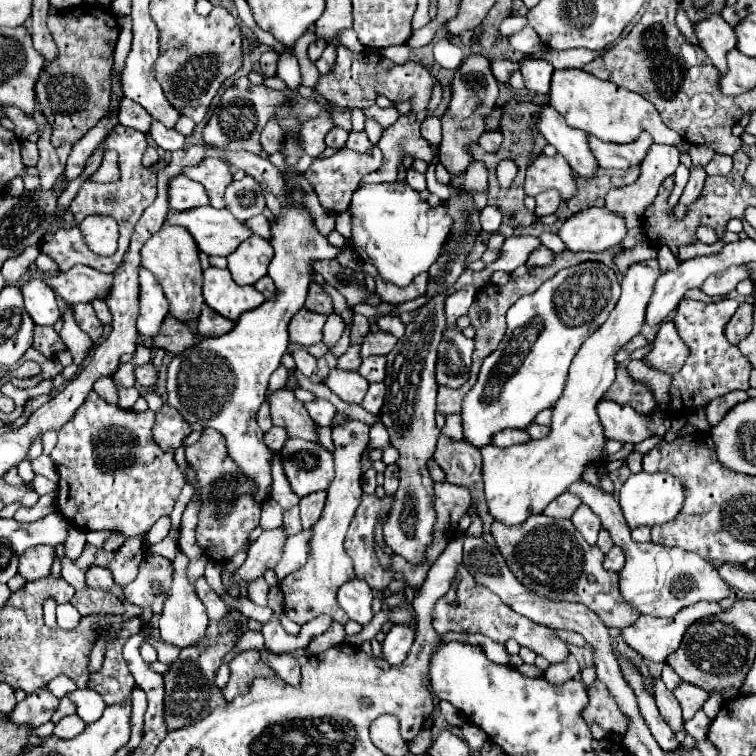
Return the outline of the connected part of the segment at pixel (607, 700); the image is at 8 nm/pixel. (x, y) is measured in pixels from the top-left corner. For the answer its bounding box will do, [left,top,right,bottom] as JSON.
[582,682,628,734]

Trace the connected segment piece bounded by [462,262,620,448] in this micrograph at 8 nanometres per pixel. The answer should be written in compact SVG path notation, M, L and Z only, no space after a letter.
M580 262L572 268L560 270L556 276L546 280L536 292L522 296L518 302L514 302L506 314L506 336L498 344L498 350L484 358L476 384L462 400L464 438L476 448L486 446L490 444L496 432L504 428L526 428L540 410L552 408L564 392L568 368L574 354L584 344L584 340L606 322L618 298L620 282L612 268L608 268L602 262Z

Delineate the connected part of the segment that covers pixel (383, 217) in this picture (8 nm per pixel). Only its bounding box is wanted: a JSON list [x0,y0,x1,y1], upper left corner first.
[348,180,452,286]

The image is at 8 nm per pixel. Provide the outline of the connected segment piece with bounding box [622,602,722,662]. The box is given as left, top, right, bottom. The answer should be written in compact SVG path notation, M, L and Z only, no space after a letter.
M696 602L688 608L682 608L674 618L652 618L652 616L640 616L632 626L628 628L622 628L622 638L628 646L632 646L642 658L646 660L652 660L652 662L664 662L666 656L670 652L674 652L678 646L680 646L680 640L684 636L684 632L688 630L688 626L704 616L710 616L710 614L716 614L720 612L722 608L716 604L716 602Z

